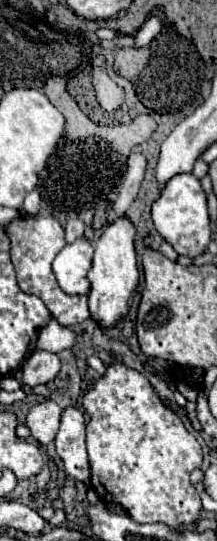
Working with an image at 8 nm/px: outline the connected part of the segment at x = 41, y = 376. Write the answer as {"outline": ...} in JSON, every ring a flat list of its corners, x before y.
{"outline":[[33,352,21,366,23,372,23,384,27,386,39,386,51,382,59,374,59,356,53,352]]}

